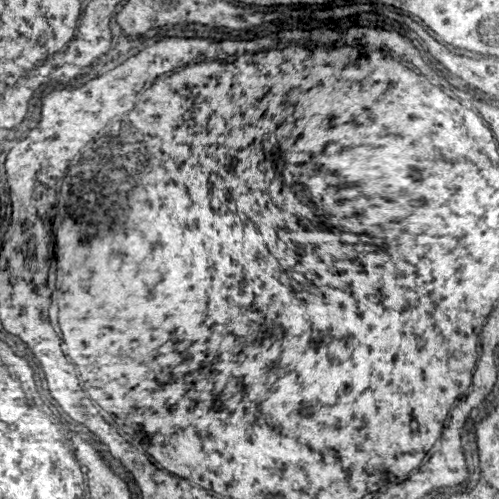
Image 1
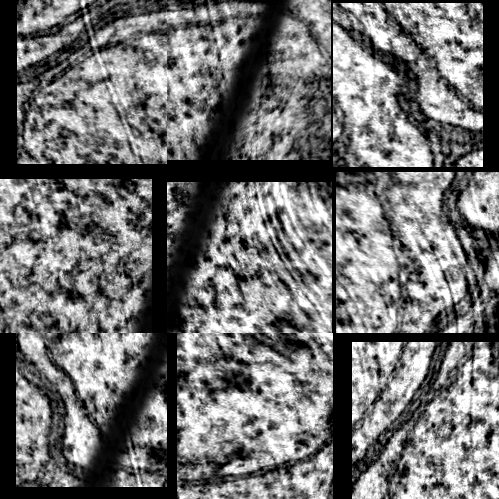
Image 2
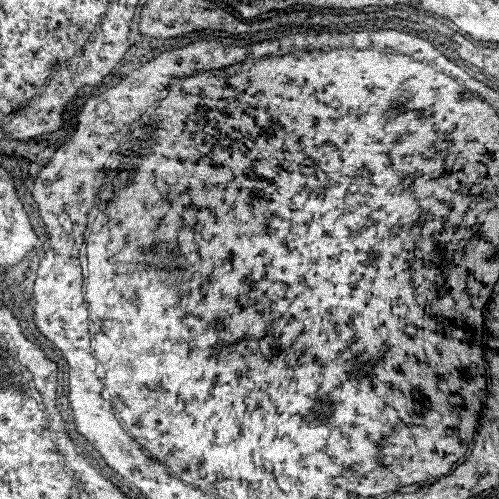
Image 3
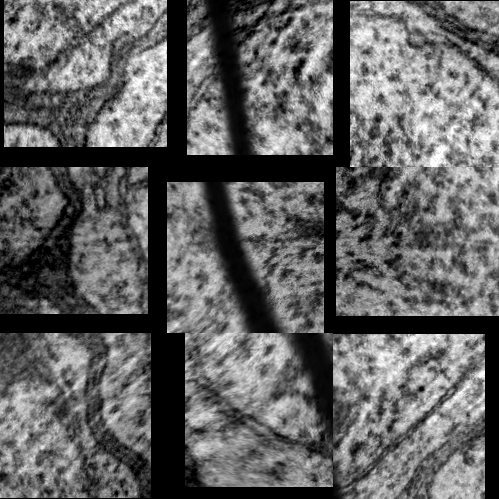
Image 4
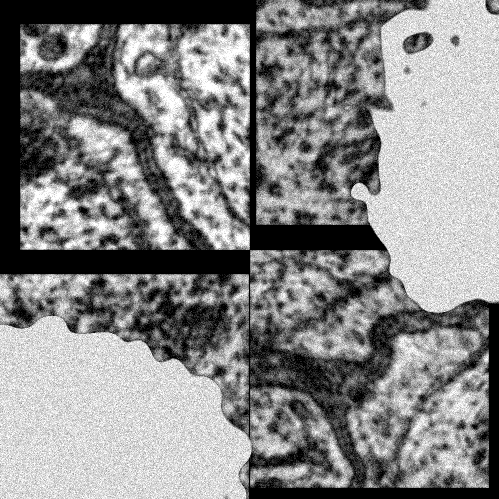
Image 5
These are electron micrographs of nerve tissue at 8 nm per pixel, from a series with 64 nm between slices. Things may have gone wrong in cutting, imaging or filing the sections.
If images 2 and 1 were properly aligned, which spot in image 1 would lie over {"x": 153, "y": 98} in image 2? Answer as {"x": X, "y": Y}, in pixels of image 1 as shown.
{"x": 363, "y": 115}

